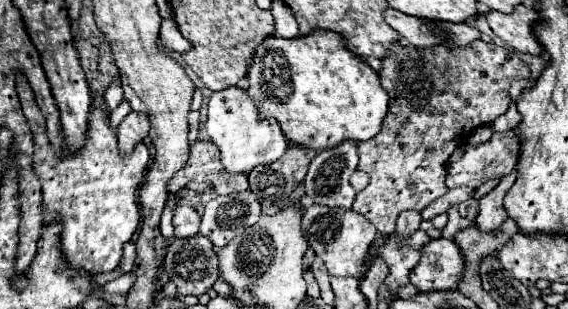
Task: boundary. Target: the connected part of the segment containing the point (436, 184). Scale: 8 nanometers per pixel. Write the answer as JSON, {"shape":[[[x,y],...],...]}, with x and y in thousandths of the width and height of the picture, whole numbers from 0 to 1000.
{"shape":[[[702,129],[688,149],[681,188],[674,188],[674,227],[667,233],[671,272],[685,304],[685,369],[674,388],[671,427],[653,453],[632,460],[632,537],[629,550],[646,557],[650,595],[625,634],[621,680],[657,718],[667,757],[685,764],[695,751],[695,712],[710,680],[741,686],[752,660],[776,641],[787,621],[783,602],[783,524],[808,466],[822,453],[833,414],[864,401],[875,375],[893,356],[896,272],[907,252],[931,252],[931,220],[900,155],[857,142],[840,129],[822,155],[766,149],[752,162],[731,162],[724,142]]]}

